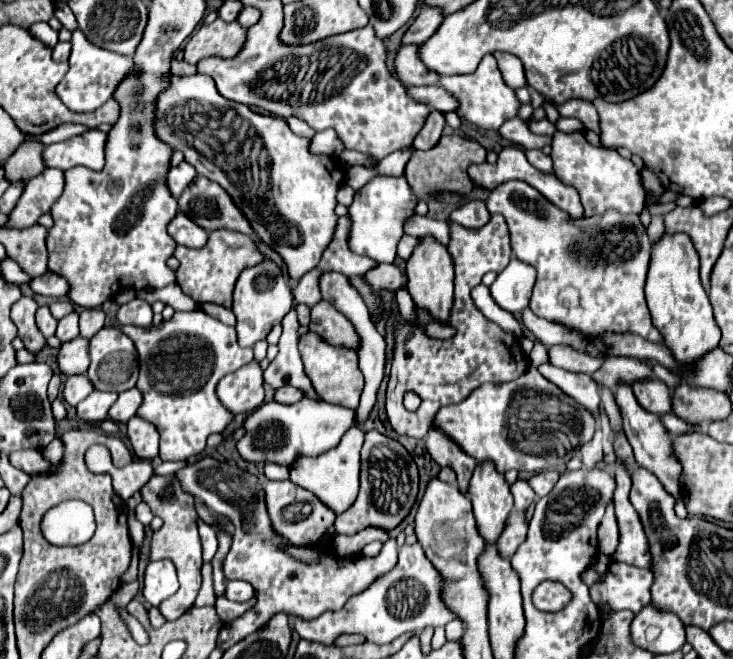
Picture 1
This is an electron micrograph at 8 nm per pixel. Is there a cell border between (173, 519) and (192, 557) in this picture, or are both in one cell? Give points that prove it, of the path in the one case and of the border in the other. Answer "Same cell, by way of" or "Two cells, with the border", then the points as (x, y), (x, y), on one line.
Same cell, by way of (180, 538)

